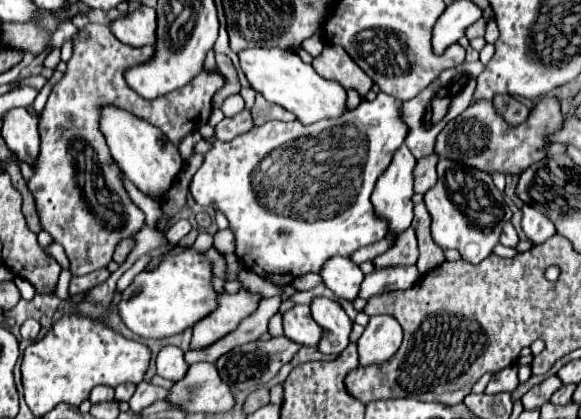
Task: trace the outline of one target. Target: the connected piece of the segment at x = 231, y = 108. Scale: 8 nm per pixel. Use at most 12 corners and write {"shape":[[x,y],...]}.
{"shape":[[241,94],[229,96],[221,110],[225,116],[235,116],[243,110]]}

